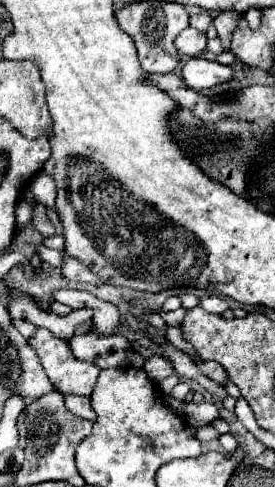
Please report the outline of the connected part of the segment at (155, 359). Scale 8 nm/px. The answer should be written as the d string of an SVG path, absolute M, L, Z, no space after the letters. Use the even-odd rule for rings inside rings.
M154 354L152 358L146 360L144 370L146 370L148 378L150 378L152 382L156 382L156 384L158 384L160 380L164 380L164 378L168 378L168 376L174 374L174 366L172 366L172 362L166 360L164 356L158 356L158 354Z

